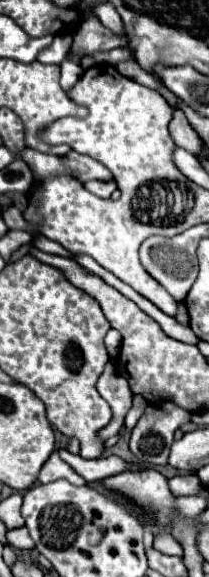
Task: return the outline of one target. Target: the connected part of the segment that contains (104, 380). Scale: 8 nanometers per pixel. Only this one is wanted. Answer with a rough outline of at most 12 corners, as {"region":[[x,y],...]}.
{"region":[[106,365],[98,379],[98,393],[112,409],[112,421],[98,435],[118,435],[132,407],[128,381]]}

